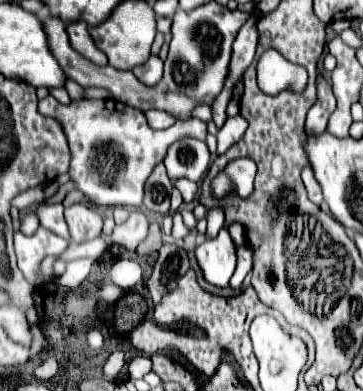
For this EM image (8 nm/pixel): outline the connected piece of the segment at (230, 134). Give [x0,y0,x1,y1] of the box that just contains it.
[218,113,248,153]

